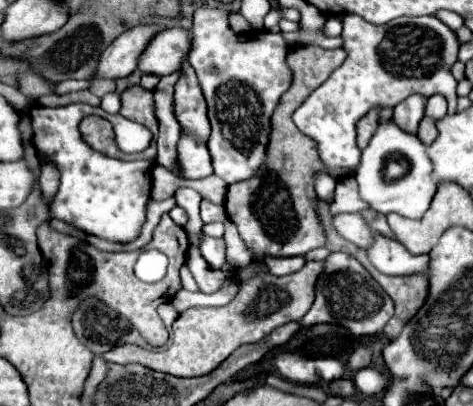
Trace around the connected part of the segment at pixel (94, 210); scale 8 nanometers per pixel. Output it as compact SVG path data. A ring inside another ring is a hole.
M72 103L64 107L42 107L32 109L32 127L34 127L34 145L44 159L50 159L62 171L60 189L50 205L50 211L56 219L72 223L92 235L110 239L110 241L132 241L138 237L140 227L146 219L146 203L150 199L150 177L152 161L120 161L104 153L94 151L80 135L80 121L89 115L108 119L114 125L116 143L124 153L138 153L150 145L152 133L122 115L104 113L100 107L90 107L82 103Z

